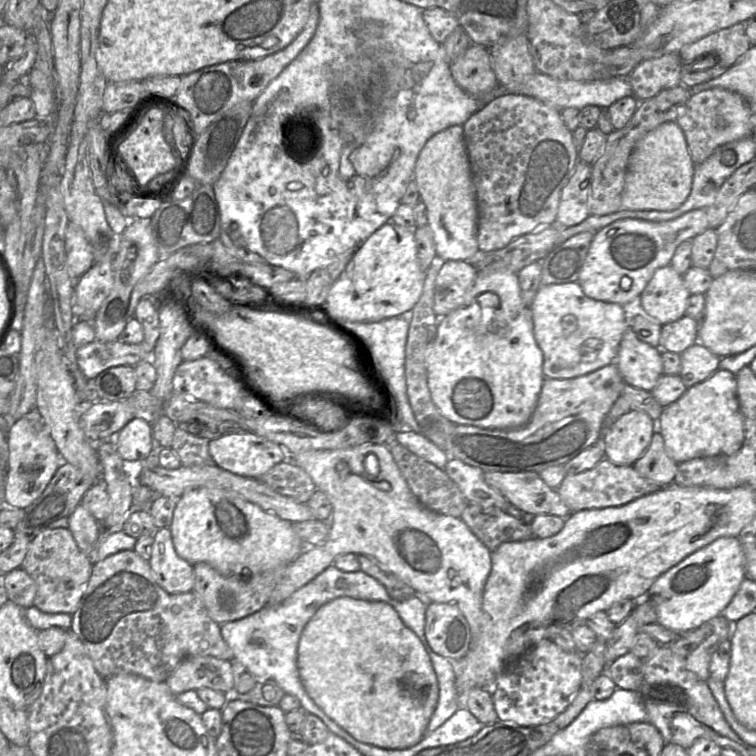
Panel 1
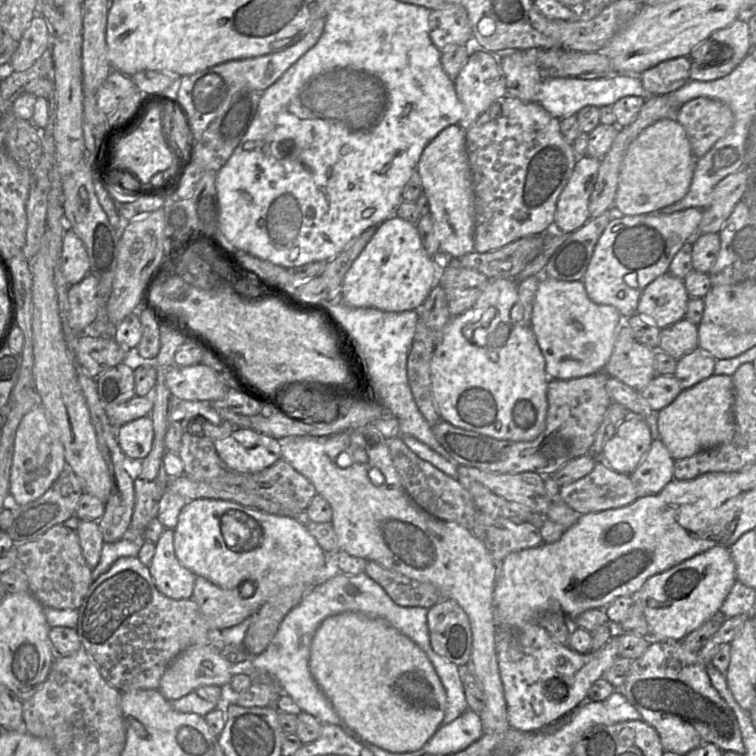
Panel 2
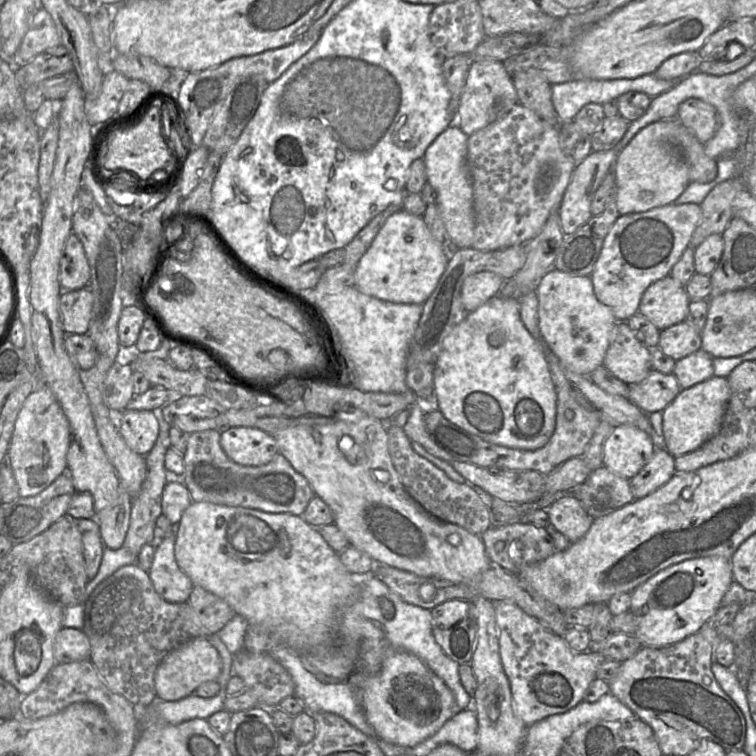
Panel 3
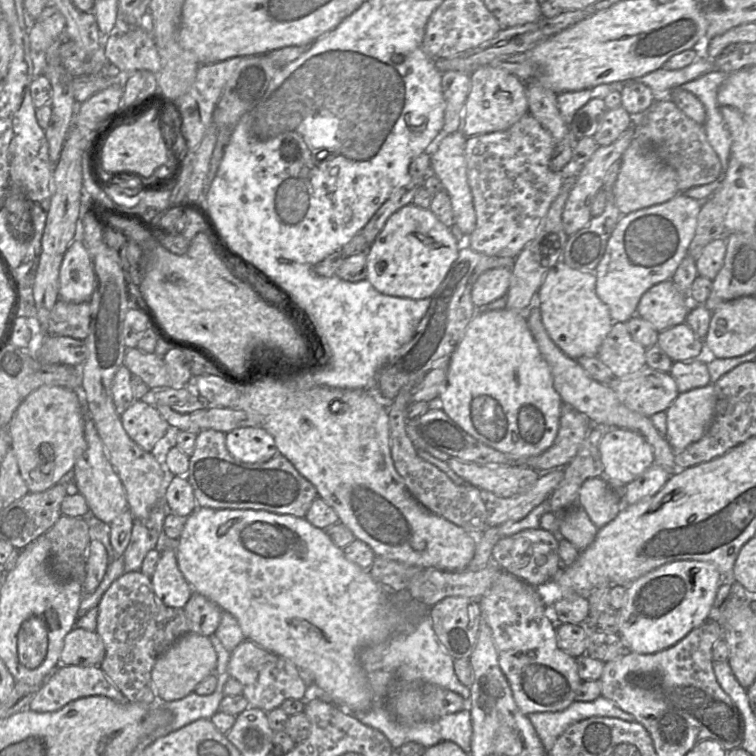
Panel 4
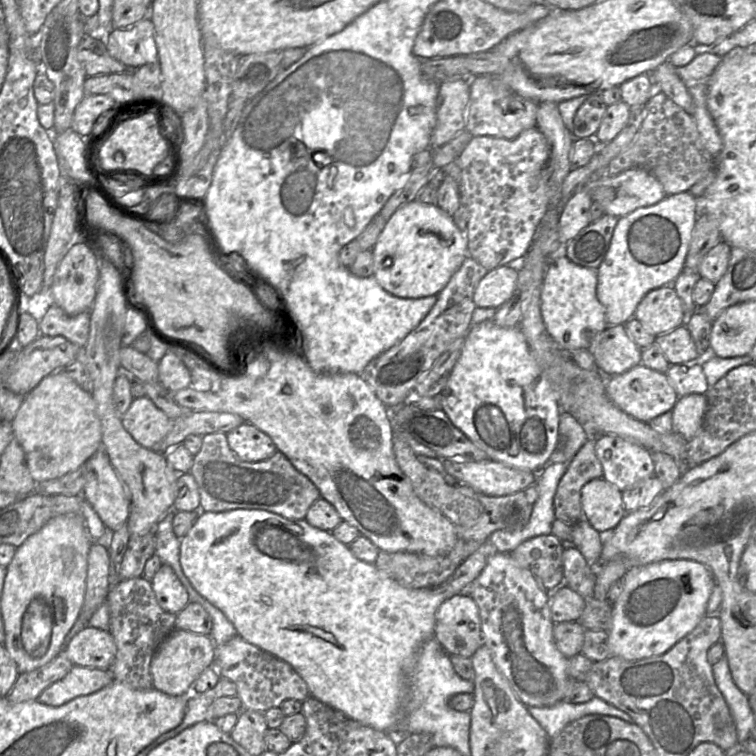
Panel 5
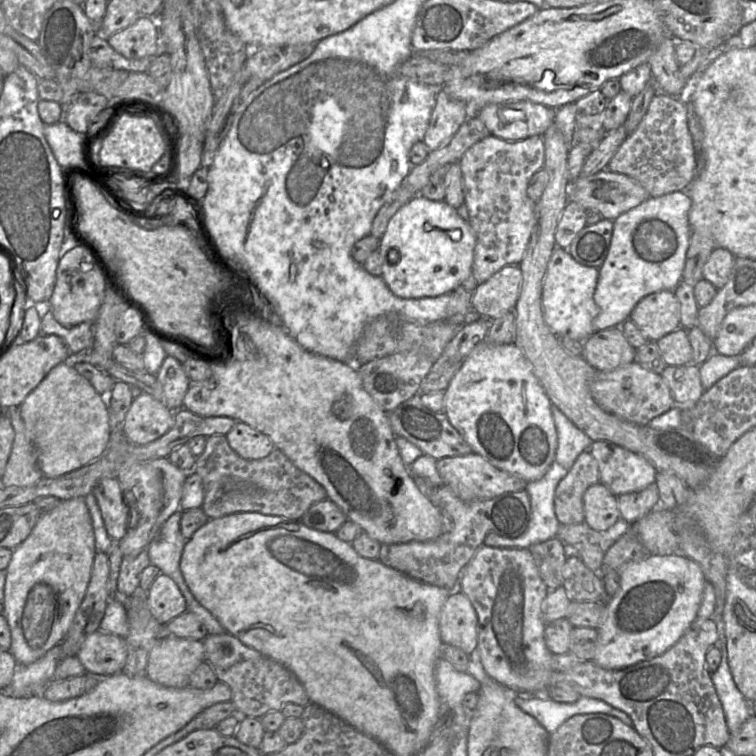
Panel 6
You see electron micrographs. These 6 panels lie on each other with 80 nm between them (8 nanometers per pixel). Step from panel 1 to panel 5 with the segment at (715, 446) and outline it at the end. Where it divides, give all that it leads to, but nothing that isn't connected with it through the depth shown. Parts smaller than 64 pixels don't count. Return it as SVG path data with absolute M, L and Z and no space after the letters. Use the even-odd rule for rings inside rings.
M692 393L677 399L672 408L672 431L682 435L687 441L701 428L706 411L706 395Z

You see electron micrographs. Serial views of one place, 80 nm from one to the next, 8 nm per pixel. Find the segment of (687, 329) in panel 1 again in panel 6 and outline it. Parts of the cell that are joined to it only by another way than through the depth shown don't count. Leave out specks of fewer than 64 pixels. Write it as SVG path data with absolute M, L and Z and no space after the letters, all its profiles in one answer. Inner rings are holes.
M683 327L664 335L655 342L666 365L680 366L693 363L688 331Z

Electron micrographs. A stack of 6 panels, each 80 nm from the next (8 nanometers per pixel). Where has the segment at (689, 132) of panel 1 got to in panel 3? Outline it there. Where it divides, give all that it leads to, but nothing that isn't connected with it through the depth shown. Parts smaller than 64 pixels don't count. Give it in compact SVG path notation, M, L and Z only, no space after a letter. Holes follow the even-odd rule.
M688 98L678 106L676 118L702 143L709 141L718 129L718 113L698 98Z

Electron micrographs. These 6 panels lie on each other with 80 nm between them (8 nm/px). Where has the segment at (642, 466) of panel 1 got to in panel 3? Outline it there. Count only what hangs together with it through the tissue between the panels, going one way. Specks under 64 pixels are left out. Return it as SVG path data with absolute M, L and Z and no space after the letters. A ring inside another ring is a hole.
M657 447L641 471L630 479L635 500L644 498L665 485L675 474L673 457L664 447Z

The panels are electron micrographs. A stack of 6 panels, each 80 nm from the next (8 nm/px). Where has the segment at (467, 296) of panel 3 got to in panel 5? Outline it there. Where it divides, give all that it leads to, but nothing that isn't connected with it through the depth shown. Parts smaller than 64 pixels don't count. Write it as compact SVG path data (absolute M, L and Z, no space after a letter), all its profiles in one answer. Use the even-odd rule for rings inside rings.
M502 265L487 272L478 283L473 300L476 307L501 307L517 288L518 271L514 265Z

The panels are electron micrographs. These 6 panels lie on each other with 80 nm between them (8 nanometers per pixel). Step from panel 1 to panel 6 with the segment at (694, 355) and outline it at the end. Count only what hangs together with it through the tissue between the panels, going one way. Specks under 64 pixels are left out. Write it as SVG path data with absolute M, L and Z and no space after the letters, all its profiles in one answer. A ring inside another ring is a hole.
M666 365L661 375L669 387L675 404L694 407L705 389L701 384L699 365Z

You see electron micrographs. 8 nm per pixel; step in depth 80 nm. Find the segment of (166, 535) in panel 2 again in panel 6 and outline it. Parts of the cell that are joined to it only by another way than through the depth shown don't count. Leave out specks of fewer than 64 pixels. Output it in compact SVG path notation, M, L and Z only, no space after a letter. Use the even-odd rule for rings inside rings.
M163 573L157 576L146 592L149 608L163 626L187 611L186 600L179 587Z

